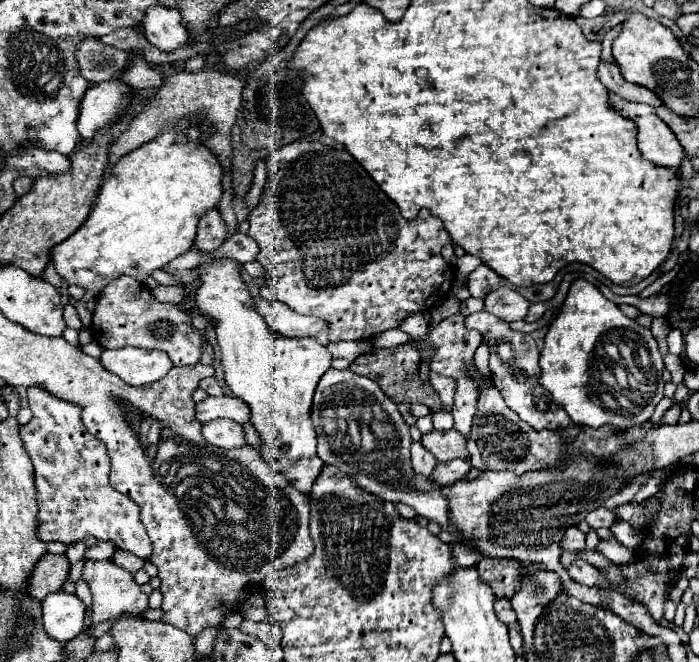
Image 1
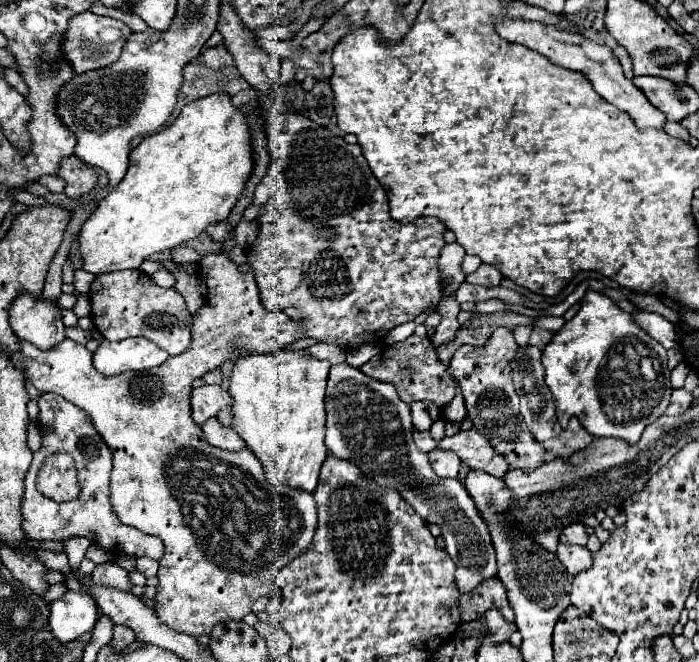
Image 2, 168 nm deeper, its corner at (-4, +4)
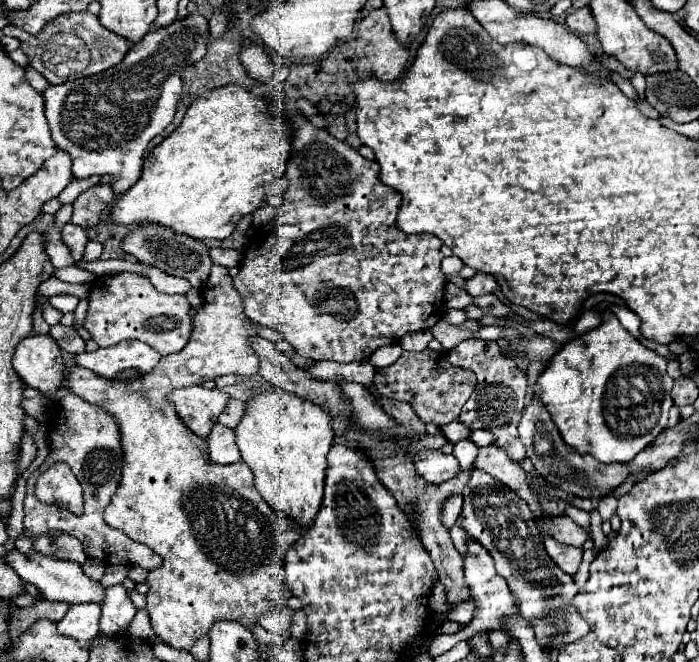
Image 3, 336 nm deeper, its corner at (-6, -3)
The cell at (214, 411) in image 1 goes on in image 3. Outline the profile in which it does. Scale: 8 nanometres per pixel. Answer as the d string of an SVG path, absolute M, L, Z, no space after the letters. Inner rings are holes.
M200 385L196 387L184 387L174 389L168 395L168 401L178 411L180 421L198 437L206 439L218 421L218 415L226 409L228 395L220 389L204 389Z

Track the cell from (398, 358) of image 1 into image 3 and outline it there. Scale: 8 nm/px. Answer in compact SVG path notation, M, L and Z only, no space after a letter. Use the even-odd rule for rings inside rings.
M426 349L422 353L404 351L394 365L386 369L378 369L374 377L374 391L380 397L410 403L418 419L422 419L426 425L434 423L438 427L444 427L458 419L474 387L476 387L476 379L472 371L450 365L444 353L436 353L432 349Z

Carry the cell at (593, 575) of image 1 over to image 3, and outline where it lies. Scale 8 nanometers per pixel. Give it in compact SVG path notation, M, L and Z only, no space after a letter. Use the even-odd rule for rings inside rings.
M544 537L544 549L552 557L552 561L568 575L574 575L580 561L582 561L582 549L562 545L554 537Z

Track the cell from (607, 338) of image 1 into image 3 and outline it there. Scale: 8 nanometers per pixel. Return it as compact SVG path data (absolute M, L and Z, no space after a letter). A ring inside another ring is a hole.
M606 311L600 327L572 339L558 355L554 355L548 369L534 385L534 397L538 397L550 413L566 445L578 453L596 457L600 463L628 463L666 429L668 411L674 405L670 397L672 383L672 377L666 373L666 359L640 345L620 325L616 315Z

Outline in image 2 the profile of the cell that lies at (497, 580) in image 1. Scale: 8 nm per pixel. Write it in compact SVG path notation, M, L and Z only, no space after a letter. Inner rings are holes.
M494 576L492 580L484 580L484 584L476 588L476 592L468 592L460 596L460 614L464 622L478 618L490 608L500 608L504 618L514 622L514 612L508 602L508 592L502 580L498 580L498 576Z

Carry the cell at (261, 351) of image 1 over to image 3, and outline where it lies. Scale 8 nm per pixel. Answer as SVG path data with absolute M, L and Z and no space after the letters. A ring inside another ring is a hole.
M262 391L246 403L246 413L236 427L236 445L240 449L242 461L254 473L254 487L264 497L264 501L284 519L294 519L302 529L308 529L322 505L324 495L324 473L326 473L326 455L334 443L334 431L330 429L330 417L322 407L286 393L286 391Z

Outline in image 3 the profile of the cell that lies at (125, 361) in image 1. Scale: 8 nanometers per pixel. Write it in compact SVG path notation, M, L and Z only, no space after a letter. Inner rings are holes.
M122 341L114 347L98 347L96 351L88 353L82 351L76 355L76 363L80 367L86 367L94 371L100 377L112 379L124 369L138 369L140 373L150 373L156 363L160 361L160 355L138 341Z

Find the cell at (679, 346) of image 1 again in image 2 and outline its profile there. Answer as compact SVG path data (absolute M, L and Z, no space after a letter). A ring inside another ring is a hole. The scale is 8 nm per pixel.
M640 312L634 316L636 324L640 324L654 340L658 340L664 348L676 348L678 346L678 334L672 322L664 320L658 314L652 312Z

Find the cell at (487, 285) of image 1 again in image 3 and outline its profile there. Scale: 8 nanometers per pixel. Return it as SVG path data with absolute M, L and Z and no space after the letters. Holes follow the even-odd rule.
M478 271L474 277L470 277L470 279L464 281L464 289L466 289L466 293L470 293L472 297L486 295L486 293L494 293L496 287L498 287L498 285L496 285L496 281L492 279L492 275L480 273L480 271Z

